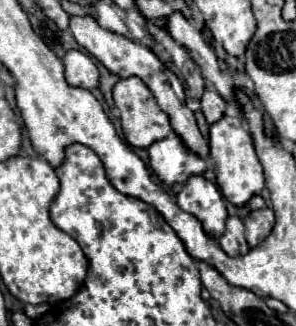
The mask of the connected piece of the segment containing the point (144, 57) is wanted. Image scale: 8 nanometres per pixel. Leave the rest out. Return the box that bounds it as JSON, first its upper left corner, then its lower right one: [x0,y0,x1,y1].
[69,16,209,160]

